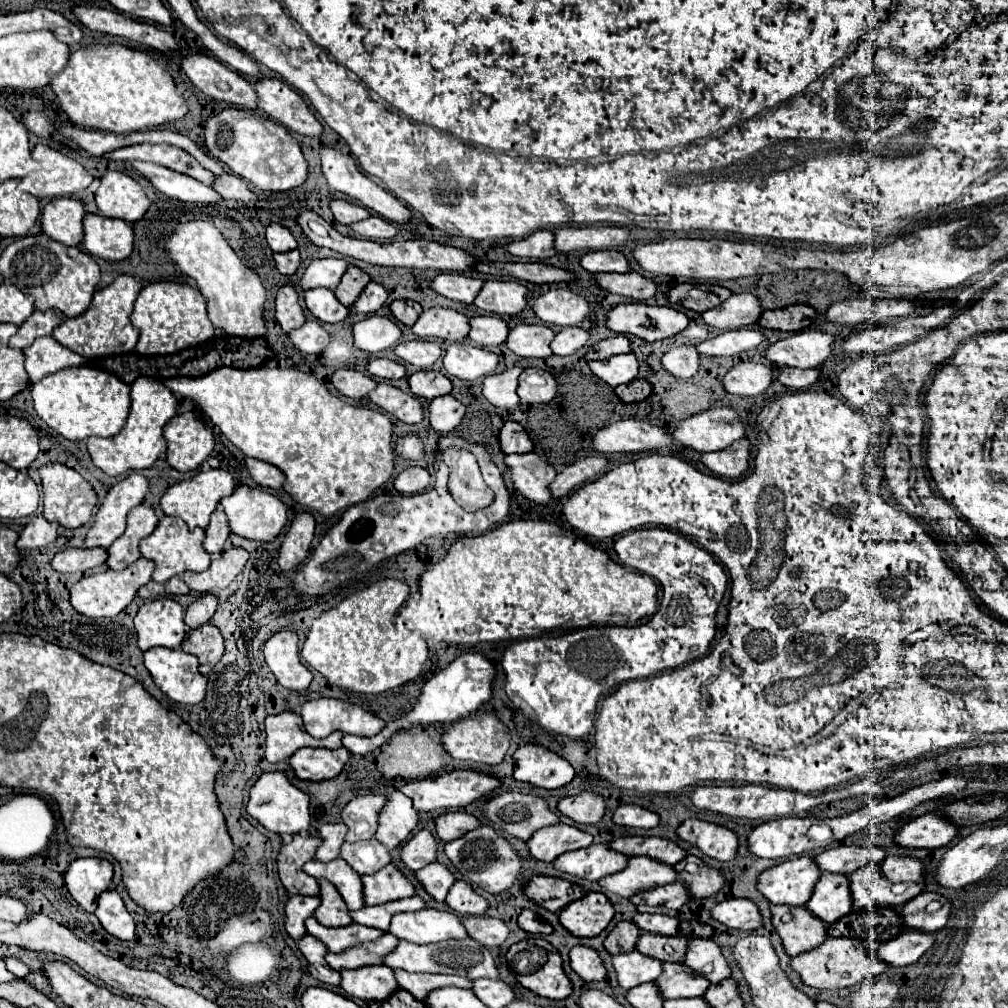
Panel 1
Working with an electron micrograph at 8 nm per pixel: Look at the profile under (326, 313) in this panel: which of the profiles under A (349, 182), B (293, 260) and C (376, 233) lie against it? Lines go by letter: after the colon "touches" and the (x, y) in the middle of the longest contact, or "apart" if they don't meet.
A: apart
B: apart
C: apart

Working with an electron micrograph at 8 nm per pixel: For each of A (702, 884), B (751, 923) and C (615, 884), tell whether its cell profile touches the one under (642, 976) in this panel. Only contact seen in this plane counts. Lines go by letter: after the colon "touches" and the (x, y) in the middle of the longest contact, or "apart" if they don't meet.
A: apart
B: apart
C: apart

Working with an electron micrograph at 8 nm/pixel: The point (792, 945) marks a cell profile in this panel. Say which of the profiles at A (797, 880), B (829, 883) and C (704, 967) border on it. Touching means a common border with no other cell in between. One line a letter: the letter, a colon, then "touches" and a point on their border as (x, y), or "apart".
A: touches (788, 905)
B: touches (815, 915)
C: apart

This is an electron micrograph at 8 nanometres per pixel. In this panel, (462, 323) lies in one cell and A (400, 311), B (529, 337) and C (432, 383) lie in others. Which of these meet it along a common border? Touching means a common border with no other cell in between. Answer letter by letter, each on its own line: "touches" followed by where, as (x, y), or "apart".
A: touches (417, 318)
B: apart
C: apart

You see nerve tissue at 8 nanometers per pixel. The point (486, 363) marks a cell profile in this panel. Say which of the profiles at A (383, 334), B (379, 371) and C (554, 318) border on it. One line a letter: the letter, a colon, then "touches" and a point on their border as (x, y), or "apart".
A: apart
B: apart
C: apart

